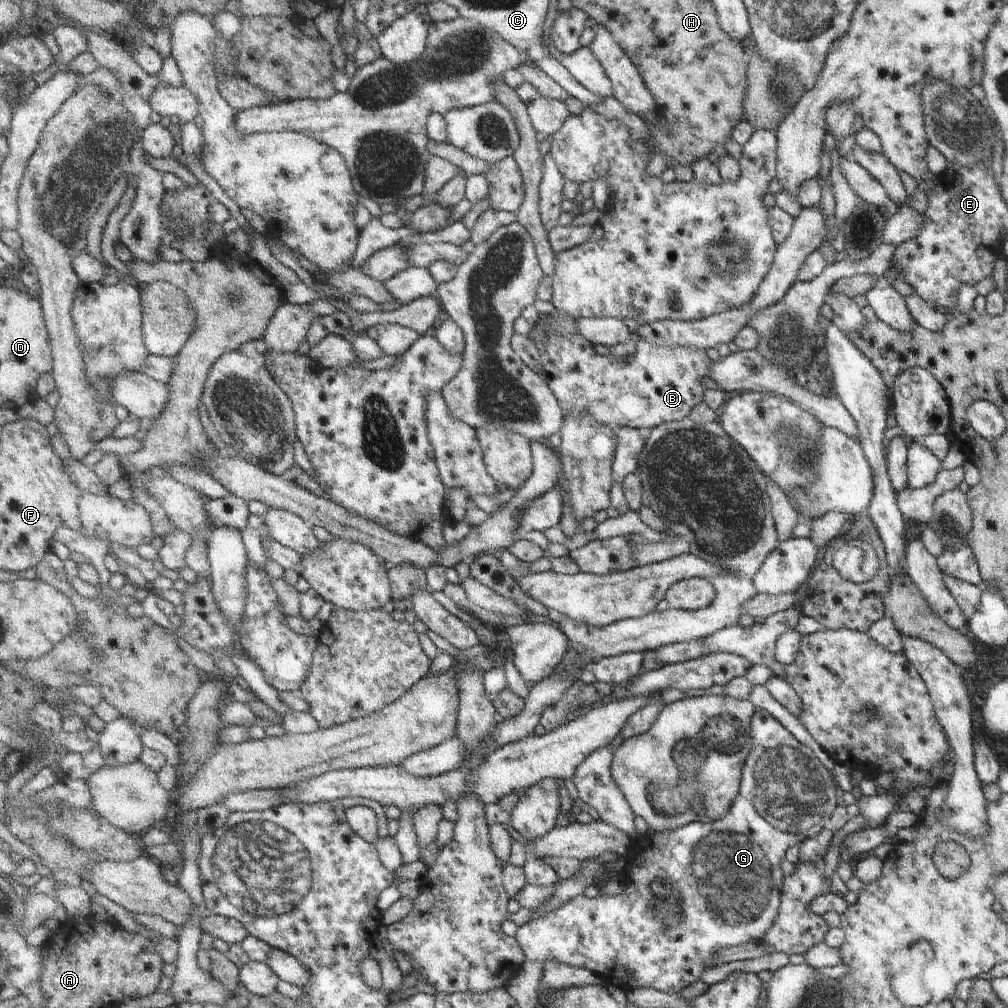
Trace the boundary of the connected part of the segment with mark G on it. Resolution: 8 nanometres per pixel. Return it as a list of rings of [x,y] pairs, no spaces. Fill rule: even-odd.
[[[757,709],[755,716],[751,722],[751,736],[753,755],[750,755],[749,760],[745,762],[743,777],[740,778],[740,789],[736,798],[733,800],[731,808],[728,812],[717,821],[699,822],[694,821],[681,829],[667,831],[651,831],[649,826],[647,830],[641,834],[635,828],[635,817],[633,810],[630,808],[629,802],[617,787],[617,780],[613,776],[613,762],[615,762],[615,749],[612,746],[605,746],[595,750],[577,769],[575,777],[572,779],[578,791],[578,797],[581,802],[587,803],[597,811],[599,820],[605,822],[609,827],[621,830],[632,843],[632,848],[629,850],[628,856],[642,856],[636,865],[624,875],[623,891],[617,896],[597,896],[594,898],[579,897],[569,900],[563,907],[547,912],[539,919],[533,919],[526,924],[520,926],[516,932],[517,941],[520,943],[521,949],[525,952],[528,960],[545,963],[546,961],[556,961],[573,967],[583,968],[595,972],[598,976],[603,977],[607,983],[615,984],[622,989],[626,994],[631,991],[640,990],[643,988],[656,989],[665,992],[680,993],[683,988],[691,986],[696,982],[702,972],[706,970],[710,963],[714,962],[714,958],[721,950],[729,949],[746,943],[758,942],[767,930],[773,925],[778,914],[780,904],[780,895],[782,892],[782,883],[784,876],[779,869],[779,863],[784,860],[785,852],[793,846],[799,845],[803,840],[812,838],[827,826],[827,820],[830,818],[839,798],[837,784],[834,780],[831,770],[826,770],[821,762],[811,753],[809,748],[802,746],[777,720],[774,720],[765,710]],[[655,882],[664,883],[664,886],[672,887],[680,895],[680,912],[684,921],[679,925],[670,925],[661,917],[656,915],[656,911],[660,908],[658,897],[652,892],[652,885]]]

